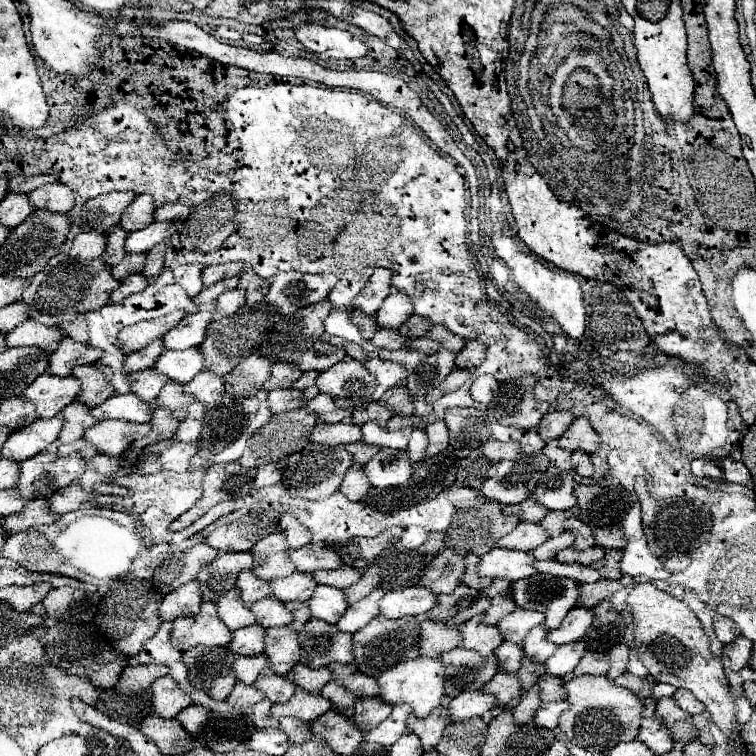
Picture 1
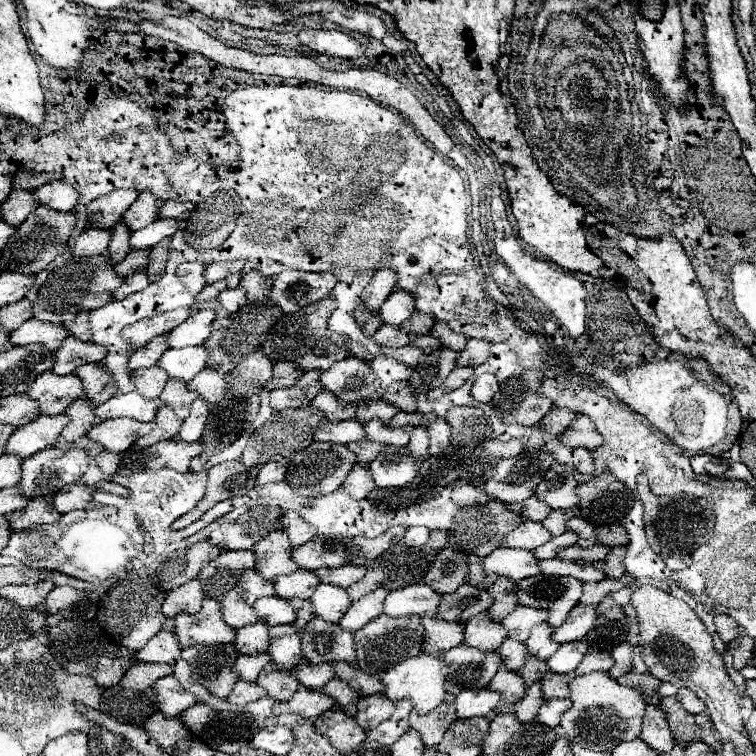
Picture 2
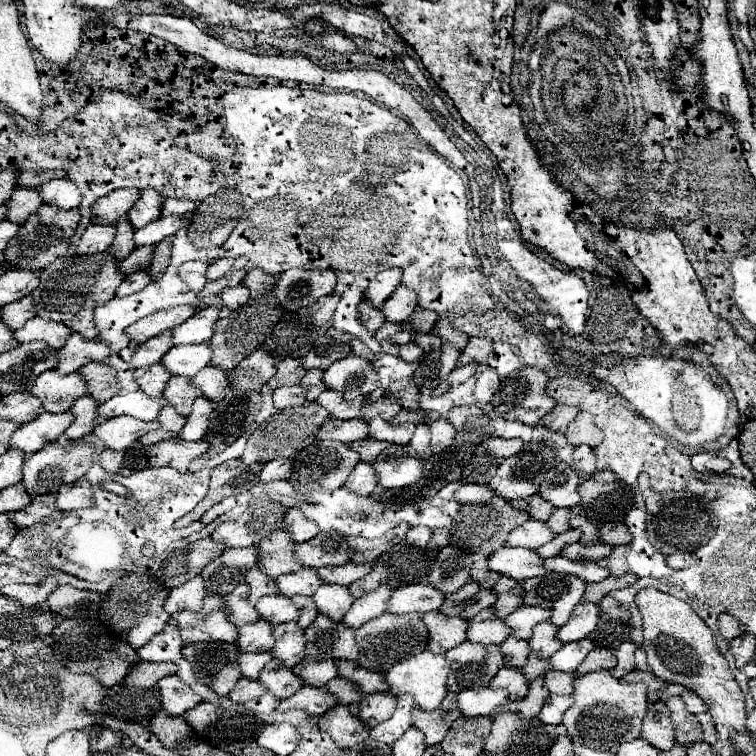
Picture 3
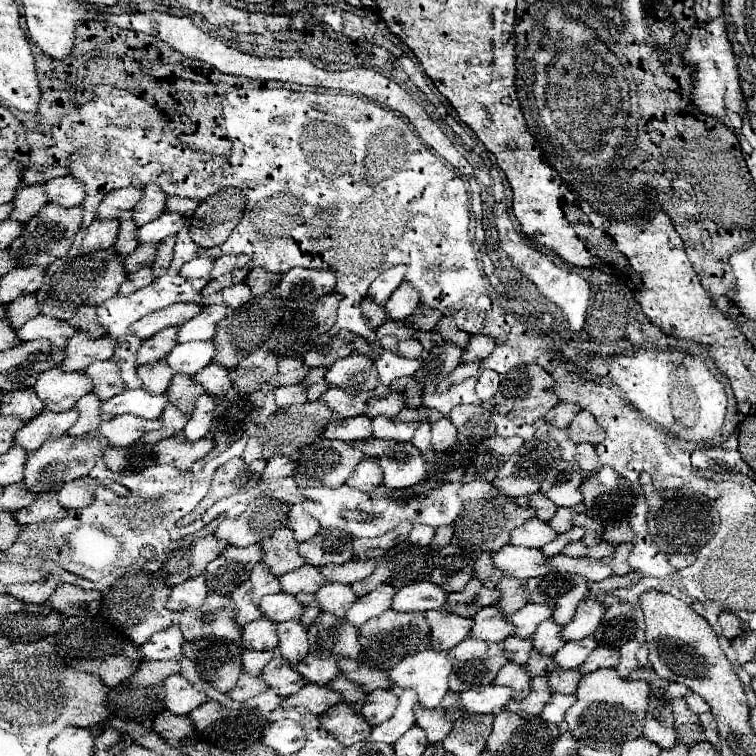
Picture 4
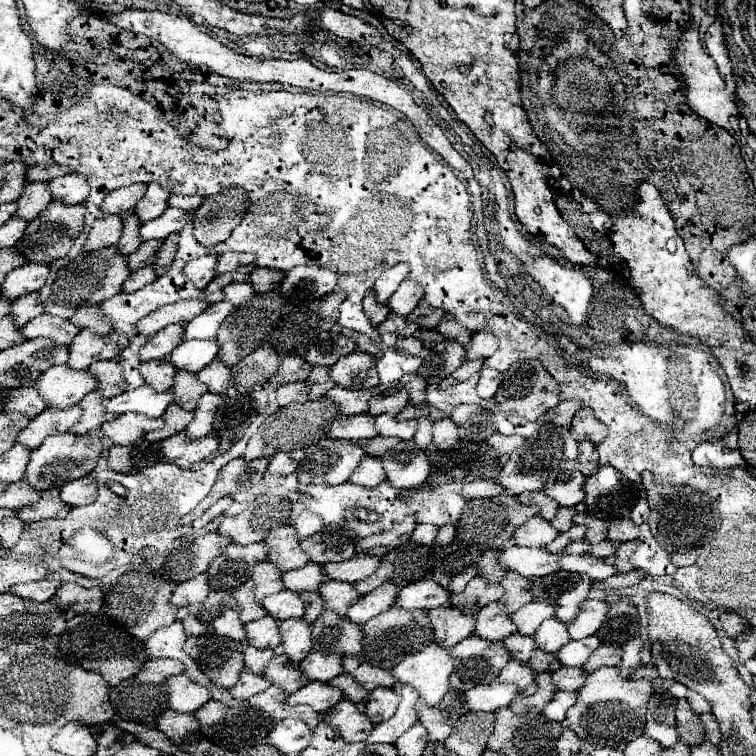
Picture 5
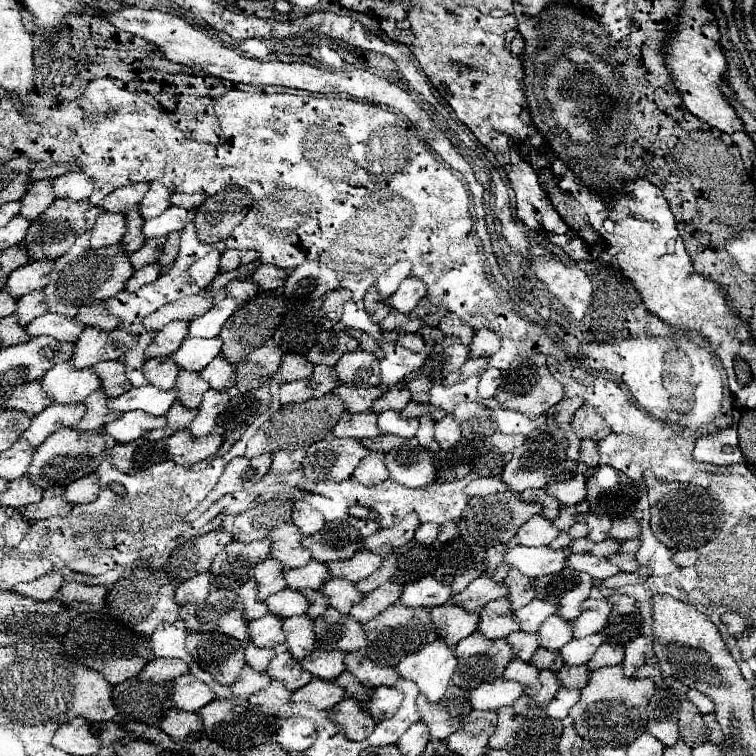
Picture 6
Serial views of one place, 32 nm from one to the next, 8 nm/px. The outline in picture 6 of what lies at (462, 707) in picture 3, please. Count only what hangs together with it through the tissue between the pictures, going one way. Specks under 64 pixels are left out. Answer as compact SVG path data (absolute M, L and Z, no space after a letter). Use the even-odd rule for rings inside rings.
M494 680L490 684L482 684L468 692L468 702L476 710L498 710L502 706L510 706L516 698L524 694L518 682Z

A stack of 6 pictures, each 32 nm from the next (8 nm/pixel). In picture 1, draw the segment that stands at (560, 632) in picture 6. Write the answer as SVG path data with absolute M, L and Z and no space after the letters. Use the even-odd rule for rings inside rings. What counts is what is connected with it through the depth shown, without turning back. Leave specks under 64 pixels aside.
M540 624L540 626L532 628L532 630L528 632L528 636L524 638L524 642L522 642L524 656L530 658L532 662L544 664L544 662L554 654L554 650L558 648L556 644L550 644L550 642L544 640L546 634L548 634L548 630L544 628L544 624Z

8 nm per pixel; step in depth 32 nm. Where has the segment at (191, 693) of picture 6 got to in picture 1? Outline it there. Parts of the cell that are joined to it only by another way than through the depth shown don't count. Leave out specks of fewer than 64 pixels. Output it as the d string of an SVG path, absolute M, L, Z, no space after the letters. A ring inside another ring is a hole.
M162 676L152 682L152 714L160 718L174 718L180 710L192 704L192 700L178 688L170 676Z

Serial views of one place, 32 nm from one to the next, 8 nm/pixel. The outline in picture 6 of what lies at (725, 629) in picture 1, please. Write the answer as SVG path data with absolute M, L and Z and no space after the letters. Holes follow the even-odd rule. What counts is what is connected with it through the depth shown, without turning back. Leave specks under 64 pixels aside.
M722 614L722 624L728 628L728 632L732 636L742 634L750 626L750 622L746 618L742 618L740 614Z

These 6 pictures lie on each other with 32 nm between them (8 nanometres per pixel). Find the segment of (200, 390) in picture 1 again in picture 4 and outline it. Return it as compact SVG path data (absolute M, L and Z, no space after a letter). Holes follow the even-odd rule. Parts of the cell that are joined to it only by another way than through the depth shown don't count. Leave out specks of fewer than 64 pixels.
M212 362L208 368L202 368L194 378L196 378L196 384L204 386L204 392L208 396L224 398L228 394L228 390L232 388L228 370L222 368L220 364L216 364L216 362Z

